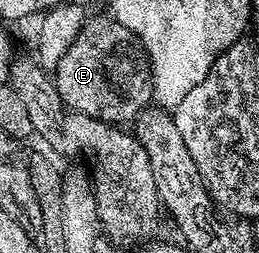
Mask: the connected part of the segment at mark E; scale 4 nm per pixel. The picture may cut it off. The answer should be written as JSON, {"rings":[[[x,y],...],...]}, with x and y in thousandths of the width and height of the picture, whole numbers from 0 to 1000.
{"rings":[[[402,63],[328,75],[270,198],[239,213],[239,245],[208,273],[208,328],[243,423],[251,411],[270,439],[313,443],[340,474],[479,498],[591,407],[587,249],[529,142]]]}

